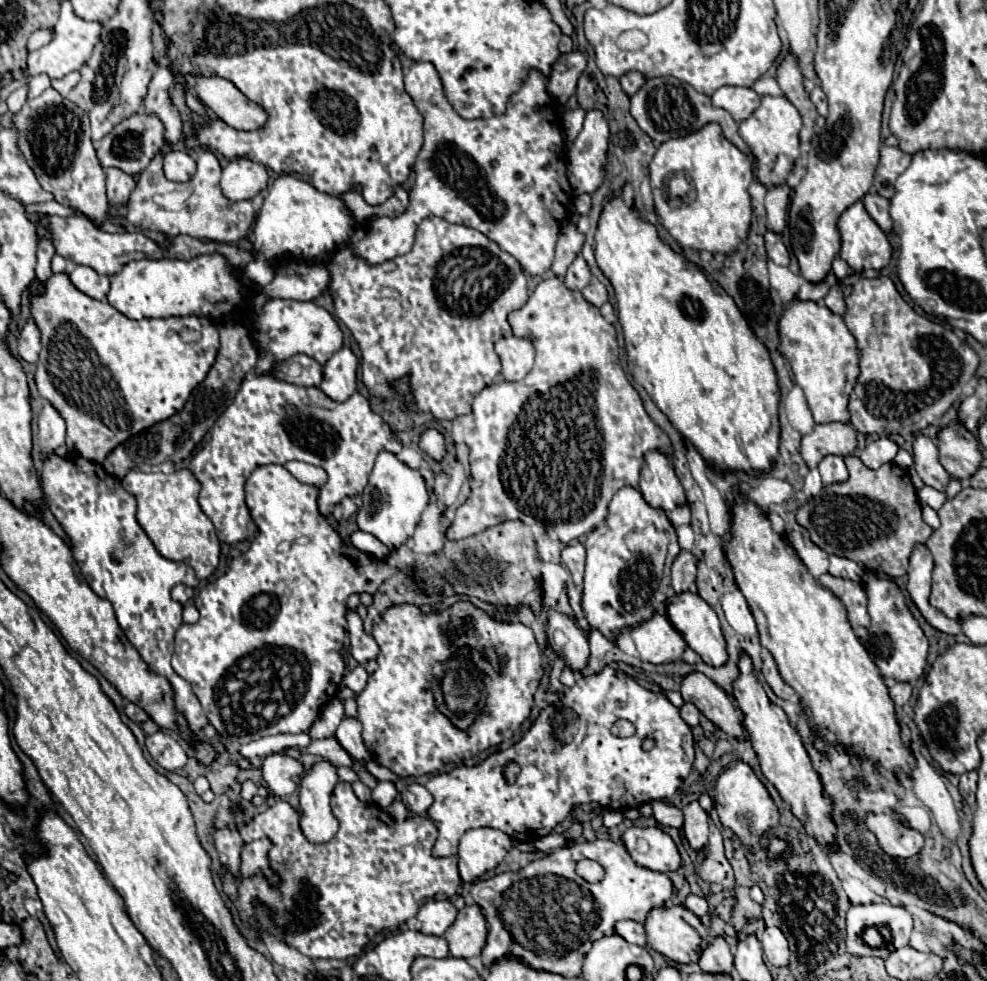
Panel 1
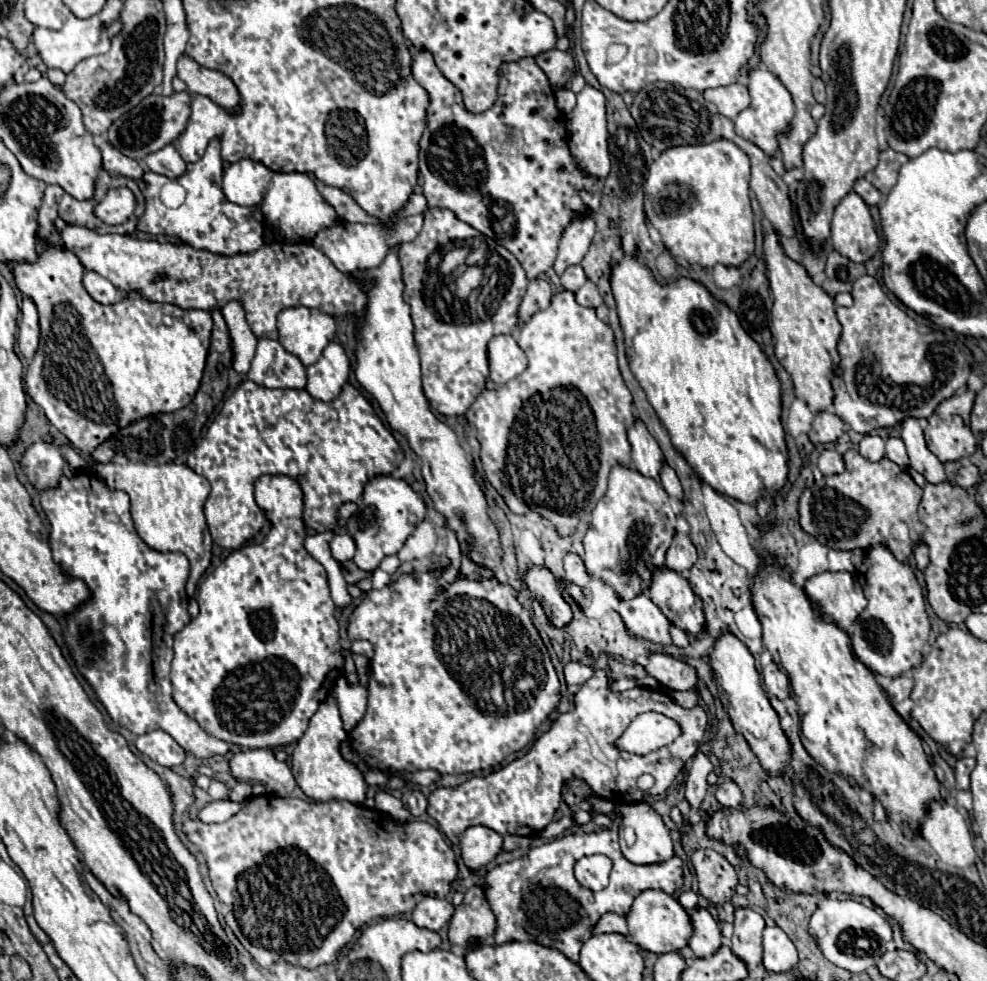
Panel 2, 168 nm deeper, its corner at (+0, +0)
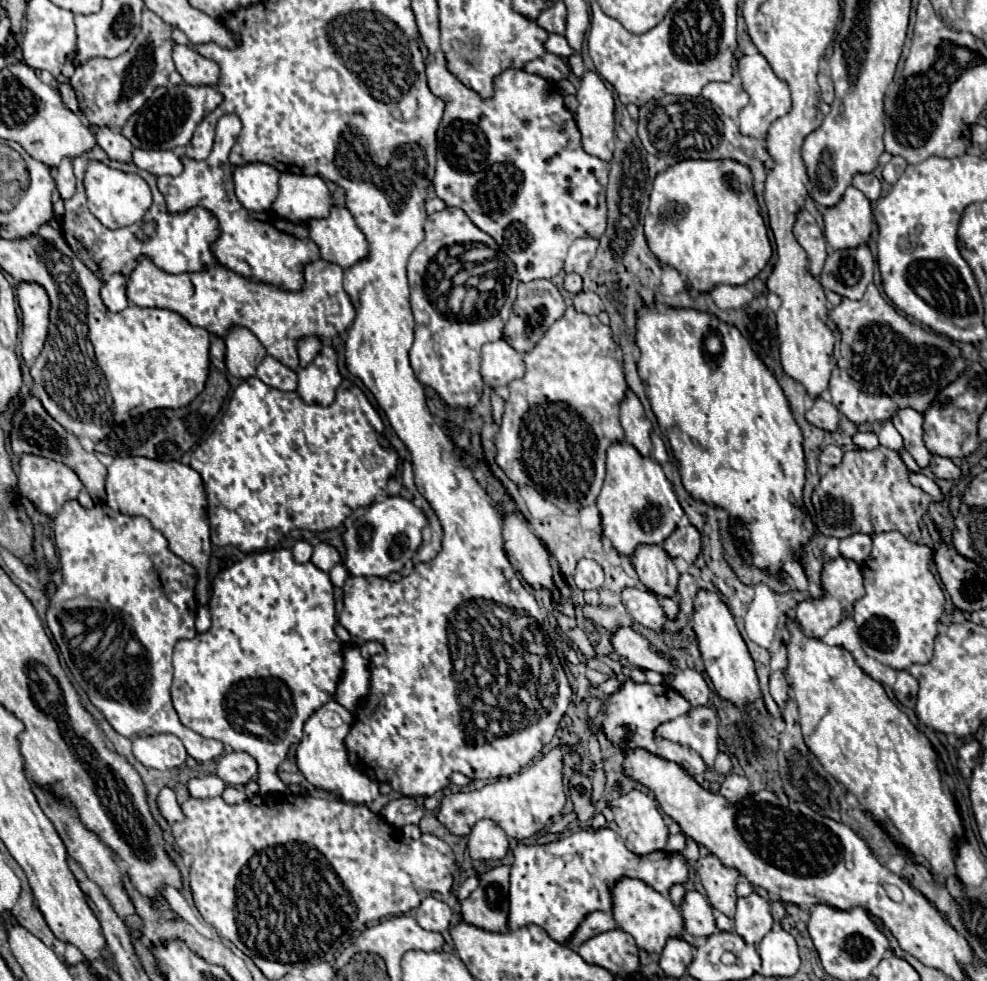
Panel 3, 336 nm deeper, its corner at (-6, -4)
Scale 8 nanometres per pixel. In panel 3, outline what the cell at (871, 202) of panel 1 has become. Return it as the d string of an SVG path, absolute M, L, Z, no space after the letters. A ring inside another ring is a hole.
M854 174L852 186L856 186L868 200L878 200L882 192L882 184L874 174Z

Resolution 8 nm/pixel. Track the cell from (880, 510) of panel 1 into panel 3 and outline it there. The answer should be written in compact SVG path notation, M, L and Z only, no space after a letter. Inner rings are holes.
M880 444L874 450L846 452L842 462L832 466L828 474L820 478L812 502L816 508L816 528L826 536L844 538L854 532L872 536L876 532L898 530L908 540L918 542L920 522L932 496L912 486L908 480L908 468L900 456Z

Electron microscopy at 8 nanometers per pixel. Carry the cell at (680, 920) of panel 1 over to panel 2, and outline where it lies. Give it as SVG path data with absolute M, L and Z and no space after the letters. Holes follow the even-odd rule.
M658 890L642 892L642 896L634 900L626 920L630 928L630 940L634 940L640 948L656 954L680 952L684 946L688 946L688 940L692 936L692 920L688 912L678 904L678 900Z

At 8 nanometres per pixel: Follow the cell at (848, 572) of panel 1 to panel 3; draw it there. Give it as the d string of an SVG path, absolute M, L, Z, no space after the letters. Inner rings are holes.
M852 534L840 540L840 554L848 560L856 560L862 564L872 550L872 538L868 534Z

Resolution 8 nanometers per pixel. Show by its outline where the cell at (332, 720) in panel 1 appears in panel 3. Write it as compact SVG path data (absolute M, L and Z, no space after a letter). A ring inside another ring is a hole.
M336 700L326 702L322 708L318 708L306 722L304 722L304 736L298 744L296 750L296 762L300 772L306 776L306 780L310 784L314 784L320 790L328 790L338 794L342 800L354 802L354 804L370 804L374 798L378 798L378 782L370 780L368 776L364 776L362 772L356 772L356 768L352 768L348 764L348 756L344 752L344 736L348 734L348 728L352 724L352 712L346 710L342 704L338 704ZM324 712L336 712L342 716L342 724L332 728L332 726L324 726L322 724L322 714Z

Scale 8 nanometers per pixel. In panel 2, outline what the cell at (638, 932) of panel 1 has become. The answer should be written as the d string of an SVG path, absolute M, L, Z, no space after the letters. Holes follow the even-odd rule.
M612 914L610 916L602 916L602 920L598 922L598 928L594 928L596 934L604 934L604 932L618 932L622 936L628 936L628 922L624 916L618 916L618 914Z

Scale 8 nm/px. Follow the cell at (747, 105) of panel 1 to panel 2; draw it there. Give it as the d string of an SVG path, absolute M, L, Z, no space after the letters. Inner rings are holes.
M730 84L722 88L710 88L704 90L706 100L716 104L718 112L730 120L736 120L736 116L750 106L750 94L744 84Z

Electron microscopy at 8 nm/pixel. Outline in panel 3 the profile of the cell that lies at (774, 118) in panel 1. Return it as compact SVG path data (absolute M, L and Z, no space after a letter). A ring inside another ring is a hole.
M744 54L738 58L738 74L740 74L740 80L742 80L742 86L744 90L748 92L750 96L750 102L740 110L740 116L738 116L738 126L740 126L740 132L744 132L746 136L752 136L752 138L764 138L766 136L766 130L768 126L788 114L788 108L792 104L790 100L790 90L788 90L788 84L784 84L774 72L772 68L768 66L766 58L762 54Z

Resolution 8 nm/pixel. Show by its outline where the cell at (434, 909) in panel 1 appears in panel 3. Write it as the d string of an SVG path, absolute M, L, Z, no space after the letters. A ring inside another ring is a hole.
M432 896L424 898L422 904L416 908L416 922L418 922L424 930L444 932L444 930L450 926L450 918L452 918L450 906L444 904L442 900L432 898Z

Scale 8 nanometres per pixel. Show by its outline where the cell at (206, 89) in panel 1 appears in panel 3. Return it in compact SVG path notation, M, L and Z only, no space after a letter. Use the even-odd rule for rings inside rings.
M174 44L172 46L172 60L174 60L176 70L182 74L184 82L188 82L192 86L200 86L200 84L216 86L218 84L218 78L220 78L218 64L200 56L190 46Z

